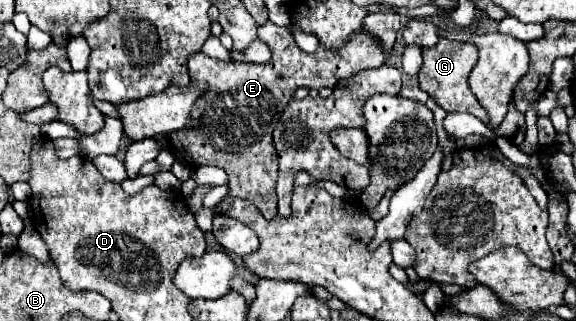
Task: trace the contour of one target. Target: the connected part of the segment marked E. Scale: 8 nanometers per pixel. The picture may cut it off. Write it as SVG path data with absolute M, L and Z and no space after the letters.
M266 22L258 26L258 38L264 40L272 50L272 60L268 64L246 64L246 62L220 62L202 52L196 52L188 60L188 72L192 78L204 78L210 88L206 96L198 98L192 108L196 120L190 132L172 132L172 150L182 158L190 160L192 166L222 166L228 172L228 186L232 196L242 196L252 202L264 218L274 218L278 214L276 206L276 176L278 176L278 156L272 144L272 130L282 114L282 108L294 96L298 86L308 88L334 88L338 80L350 78L354 72L364 68L382 66L386 56L378 44L366 36L366 32L356 32L340 54L326 52L322 46L316 54L302 52L288 28Z

